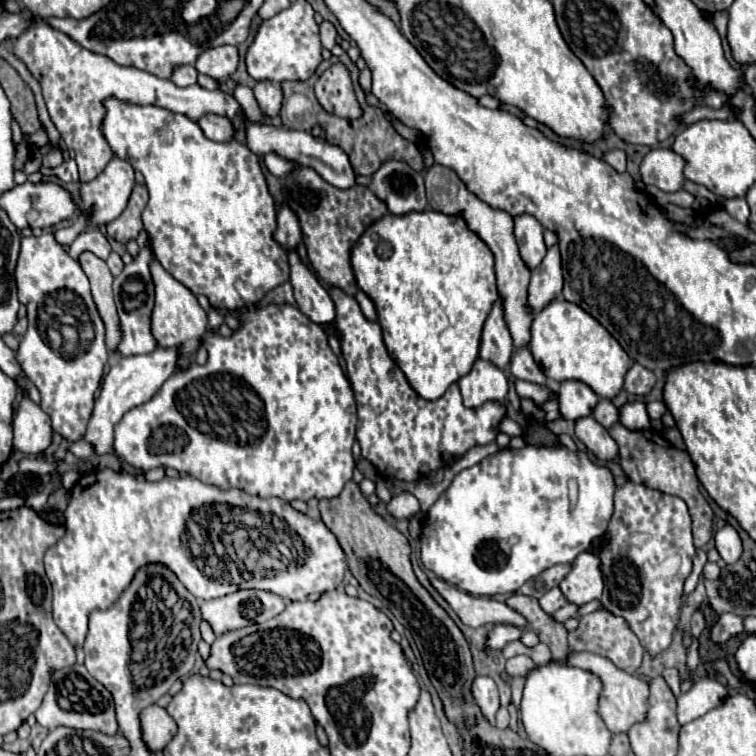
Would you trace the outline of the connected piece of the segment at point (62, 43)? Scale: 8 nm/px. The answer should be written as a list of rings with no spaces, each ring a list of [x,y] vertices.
[[[44,22],[32,24],[20,36],[20,40],[14,40],[12,52],[26,64],[32,76],[40,82],[48,114],[56,130],[60,132],[64,144],[76,154],[74,160],[80,168],[80,182],[92,182],[114,158],[114,152],[102,134],[102,120],[106,116],[106,106],[104,106],[106,98],[118,98],[122,102],[140,104],[140,106],[144,104],[160,106],[170,112],[180,112],[190,120],[198,120],[206,114],[234,118],[238,112],[238,102],[220,90],[210,92],[198,84],[180,88],[170,80],[158,78],[138,68],[120,66],[112,62],[108,56],[82,48],[78,42],[68,38],[60,30],[46,26]]]

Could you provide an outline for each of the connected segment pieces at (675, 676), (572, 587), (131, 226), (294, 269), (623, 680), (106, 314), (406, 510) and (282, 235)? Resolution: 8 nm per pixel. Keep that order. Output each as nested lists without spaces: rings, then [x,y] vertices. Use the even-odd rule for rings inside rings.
[[[666,668],[662,672],[662,676],[664,676],[666,684],[670,686],[670,690],[674,692],[674,696],[680,696],[680,674],[678,674],[678,670],[676,668]]]
[[[590,552],[578,554],[578,558],[574,560],[574,568],[560,582],[560,590],[564,592],[568,602],[578,606],[598,600],[604,590],[600,558]]]
[[[134,190],[126,210],[106,226],[108,236],[112,236],[116,242],[122,242],[122,244],[126,244],[128,240],[134,240],[142,230],[140,214],[142,214],[144,206],[146,206],[146,196],[142,192]]]
[[[290,250],[288,262],[290,262],[290,284],[294,288],[294,298],[298,302],[300,312],[304,312],[312,322],[328,326],[334,320],[334,304],[326,288],[300,260],[296,250]]]
[[[570,652],[568,658],[564,660],[564,664],[590,670],[590,672],[594,672],[594,674],[598,674],[598,676],[602,678],[604,690],[602,690],[598,714],[602,716],[602,720],[606,722],[606,726],[608,726],[610,732],[622,734],[622,732],[628,732],[634,724],[640,724],[640,722],[646,720],[648,696],[650,696],[650,686],[648,686],[648,682],[640,680],[640,678],[634,676],[634,674],[628,674],[628,672],[624,672],[624,670],[618,670],[608,658],[602,658],[602,656],[598,656],[598,654],[590,654],[590,652]]]
[[[82,252],[78,258],[84,274],[90,280],[92,296],[96,302],[96,308],[102,316],[104,328],[106,328],[106,346],[110,350],[116,350],[118,346],[118,314],[112,298],[112,274],[104,260],[94,256],[92,252]]]
[[[400,492],[392,496],[392,500],[386,504],[388,514],[396,520],[410,520],[414,514],[420,512],[420,502],[410,492]]]
[[[282,206],[280,212],[278,212],[278,230],[274,234],[276,242],[290,250],[290,248],[296,248],[298,242],[302,240],[302,230],[300,230],[300,222],[298,222],[298,216],[294,214],[294,210],[290,210],[290,206]]]

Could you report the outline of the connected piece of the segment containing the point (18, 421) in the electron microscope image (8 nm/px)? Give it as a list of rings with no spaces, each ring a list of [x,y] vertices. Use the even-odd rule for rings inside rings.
[[[24,396],[14,414],[14,448],[24,454],[42,454],[50,444],[50,416]]]

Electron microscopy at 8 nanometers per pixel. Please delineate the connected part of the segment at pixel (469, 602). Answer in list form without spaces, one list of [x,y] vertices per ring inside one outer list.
[[[432,576],[434,588],[448,600],[448,604],[454,608],[454,612],[460,616],[460,620],[468,626],[484,626],[484,624],[512,624],[520,630],[528,628],[528,620],[510,608],[504,602],[498,602],[488,596],[472,596],[464,590],[458,590],[456,586],[440,580],[438,576]]]

